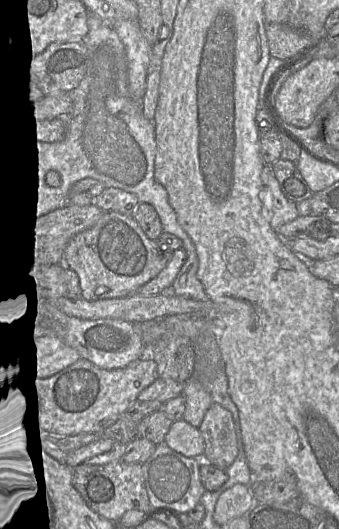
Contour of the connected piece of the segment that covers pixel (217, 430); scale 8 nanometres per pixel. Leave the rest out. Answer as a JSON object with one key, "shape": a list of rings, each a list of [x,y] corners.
{"shape":[[[213,402],[199,430],[205,441],[203,461],[227,470],[238,455],[238,440],[232,414],[220,404]]]}

